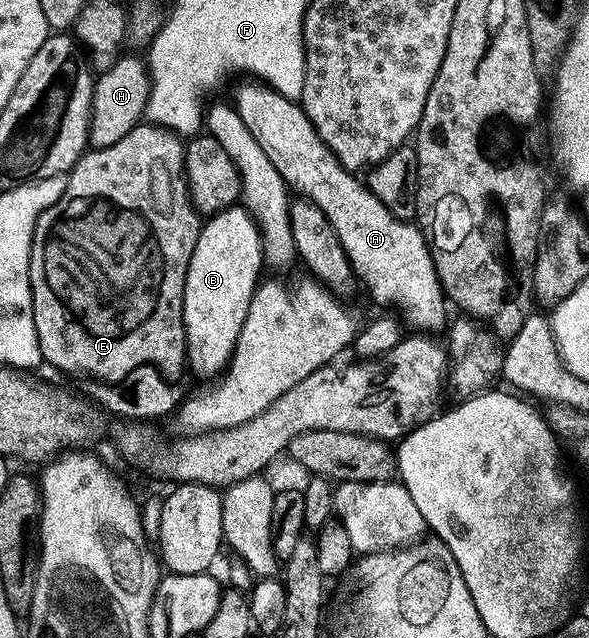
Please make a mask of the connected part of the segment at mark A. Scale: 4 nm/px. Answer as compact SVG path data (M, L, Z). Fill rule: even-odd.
M246 80L246 83L235 92L232 97L232 105L238 111L240 120L252 132L256 144L264 148L264 156L276 164L276 172L286 181L291 191L297 192L301 197L309 198L328 216L340 244L350 261L350 267L359 279L366 281L366 290L382 306L395 306L406 313L404 322L414 332L434 332L447 325L446 306L448 299L442 291L442 285L438 279L438 273L434 267L434 255L430 249L430 243L423 231L413 221L398 218L374 193L369 185L362 182L357 173L345 170L336 160L336 156L324 144L324 140L318 134L318 130L310 123L308 116L302 111L297 101L285 98L283 94L273 90L272 87L258 80Z

